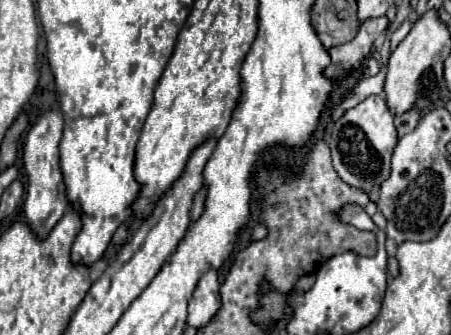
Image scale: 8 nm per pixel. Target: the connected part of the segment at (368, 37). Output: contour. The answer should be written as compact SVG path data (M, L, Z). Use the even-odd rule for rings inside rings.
M379 16L379 18L371 18L365 20L357 32L357 36L341 46L335 46L329 50L331 54L331 66L325 70L325 74L333 80L345 78L347 72L351 72L357 64L363 64L363 60L369 58L371 54L371 46L375 42L375 38L389 26L389 18L387 16Z

